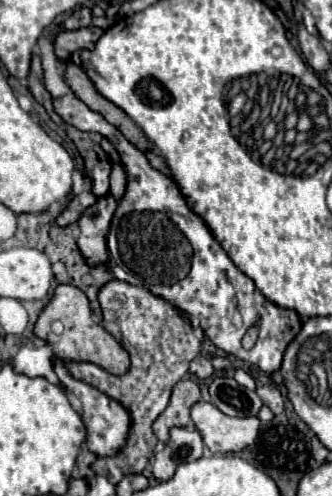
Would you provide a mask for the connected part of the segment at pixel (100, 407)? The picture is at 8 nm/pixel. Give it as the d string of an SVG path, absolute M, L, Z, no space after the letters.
M56 361L54 365L54 371L58 375L58 379L62 381L62 385L72 391L80 401L82 401L82 421L88 429L88 449L96 455L96 457L110 457L110 455L116 455L122 445L126 443L126 435L128 435L128 427L130 427L130 415L126 413L126 409L114 401L114 407L112 405L112 399L106 397L104 393L100 393L98 389L94 389L92 385L84 383L84 381L76 381L74 377L70 377L70 373L66 371L66 367L62 365L62 361Z

